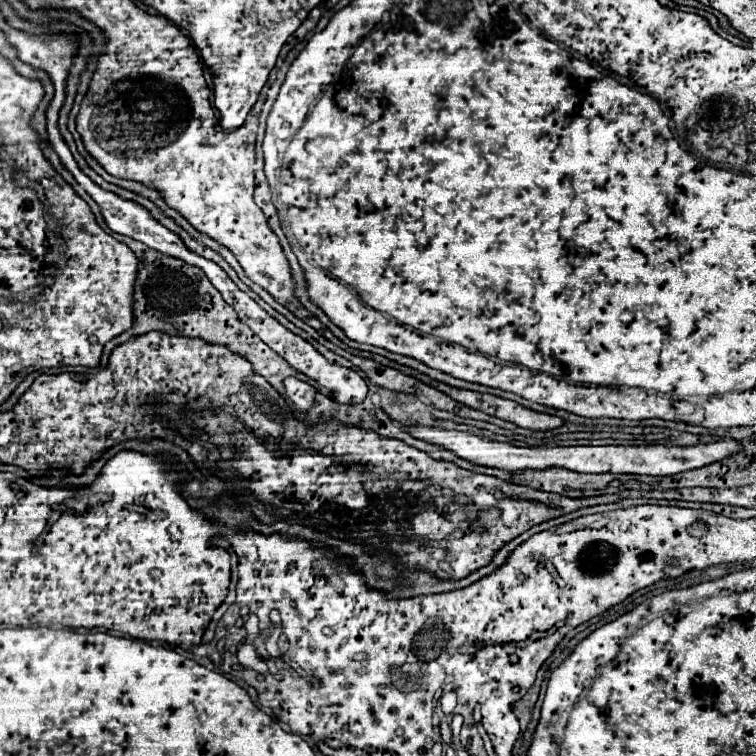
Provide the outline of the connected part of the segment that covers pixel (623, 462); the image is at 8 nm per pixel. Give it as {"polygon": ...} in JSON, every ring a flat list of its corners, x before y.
{"polygon":[[406,426,406,432,418,440,438,444,458,458,464,458,472,464,500,468,506,472,516,470,546,470,546,468,566,468,574,472,622,472,622,474,648,474,648,476,672,476,686,470,696,470,706,464,718,462,734,452,738,452,738,444,734,440,718,440,712,444,698,444,698,446,570,446,570,448,518,448,504,442,494,442,480,438,472,432,458,432,458,430,442,430,442,428,428,428,428,426]]}

